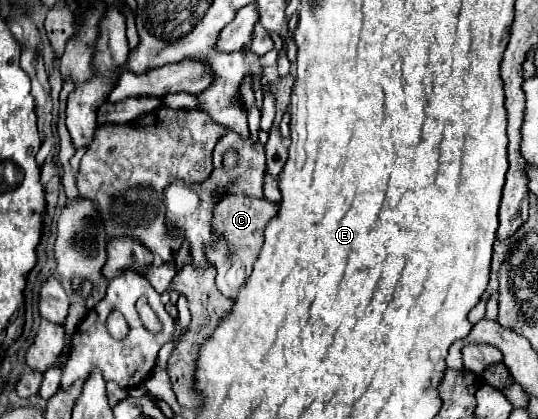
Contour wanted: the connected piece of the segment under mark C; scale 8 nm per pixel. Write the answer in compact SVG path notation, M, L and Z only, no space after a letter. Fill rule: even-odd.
M228 193L214 209L212 229L224 234L224 241L213 246L204 246L205 256L216 270L216 284L220 293L236 299L238 291L252 273L252 265L258 259L258 253L264 243L264 227L278 213L278 205L268 199L254 199L250 195L232 195ZM224 284L224 287L221 287Z

